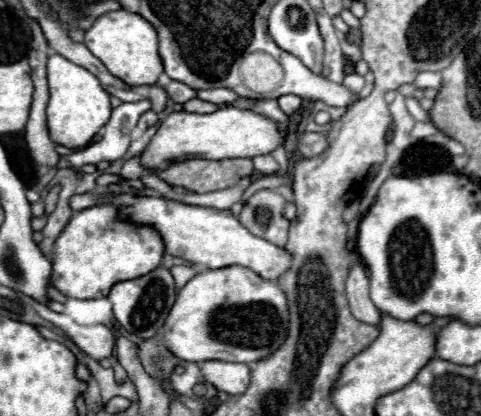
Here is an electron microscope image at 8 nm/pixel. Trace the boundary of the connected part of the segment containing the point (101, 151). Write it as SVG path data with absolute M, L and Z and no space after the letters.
M150 100L120 104L118 108L112 110L112 116L108 124L104 126L104 138L98 140L96 144L88 144L86 148L68 154L66 162L70 164L70 168L78 170L86 164L100 164L104 160L106 162L120 160L130 146L130 138L128 138L130 128L138 124L142 130L146 130L148 126L154 126L156 122L158 122L158 114L150 110Z

